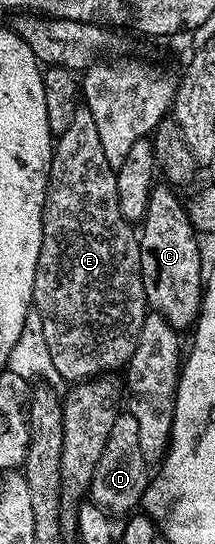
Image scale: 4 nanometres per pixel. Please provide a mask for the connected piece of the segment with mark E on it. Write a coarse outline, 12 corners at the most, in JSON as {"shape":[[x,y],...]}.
{"shape":[[92,111],[57,134],[33,308],[66,383],[130,364],[138,233]]}

